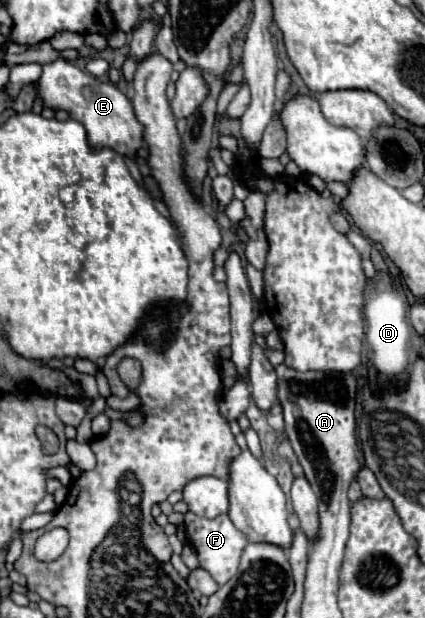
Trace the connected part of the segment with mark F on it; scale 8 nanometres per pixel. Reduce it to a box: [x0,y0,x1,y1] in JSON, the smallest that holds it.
[183,512,247,586]

